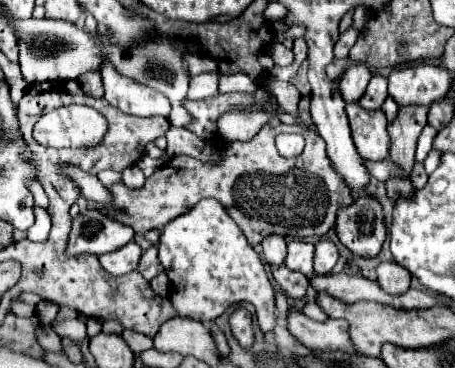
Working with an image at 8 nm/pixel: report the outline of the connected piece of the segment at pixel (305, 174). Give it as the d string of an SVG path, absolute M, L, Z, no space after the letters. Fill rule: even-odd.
M266 125L252 141L226 143L220 149L224 153L222 163L200 163L198 159L184 157L184 155L172 157L160 171L156 171L152 177L148 177L140 189L130 189L124 183L114 183L108 187L110 195L112 195L110 205L98 205L94 201L86 201L86 209L94 209L94 211L102 213L104 217L116 219L122 225L130 225L138 235L144 235L146 231L160 229L174 217L190 211L200 199L214 197L226 207L228 215L238 223L238 227L246 235L248 243L252 247L256 247L268 235L284 235L286 239L304 239L304 237L314 237L314 235L324 237L334 227L338 209L348 207L352 203L350 189L346 189L346 185L342 185L342 179L338 177L338 173L334 173L334 169L330 169L330 161L326 157L326 143L322 141L322 137L318 137L318 133L306 131L302 127L290 127L290 125L278 125L274 129L270 129ZM300 131L304 131L302 135L306 139L304 151L294 159L282 157L276 151L274 135L276 133L300 133Z

